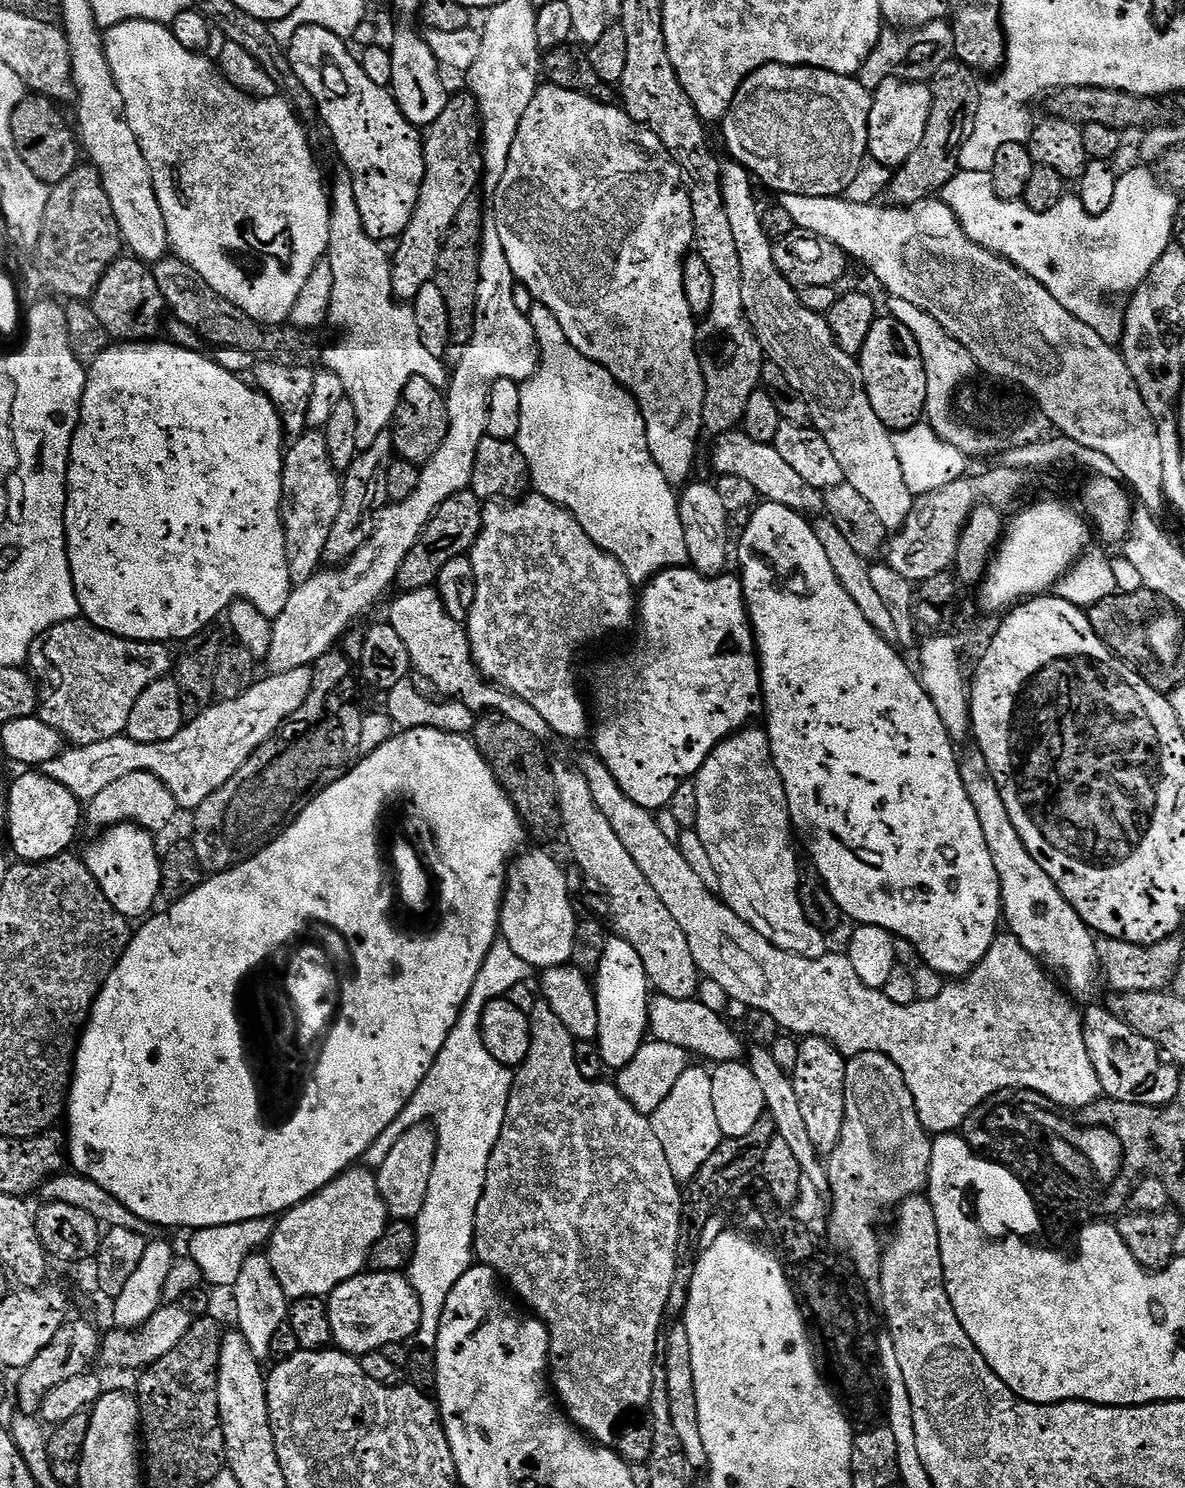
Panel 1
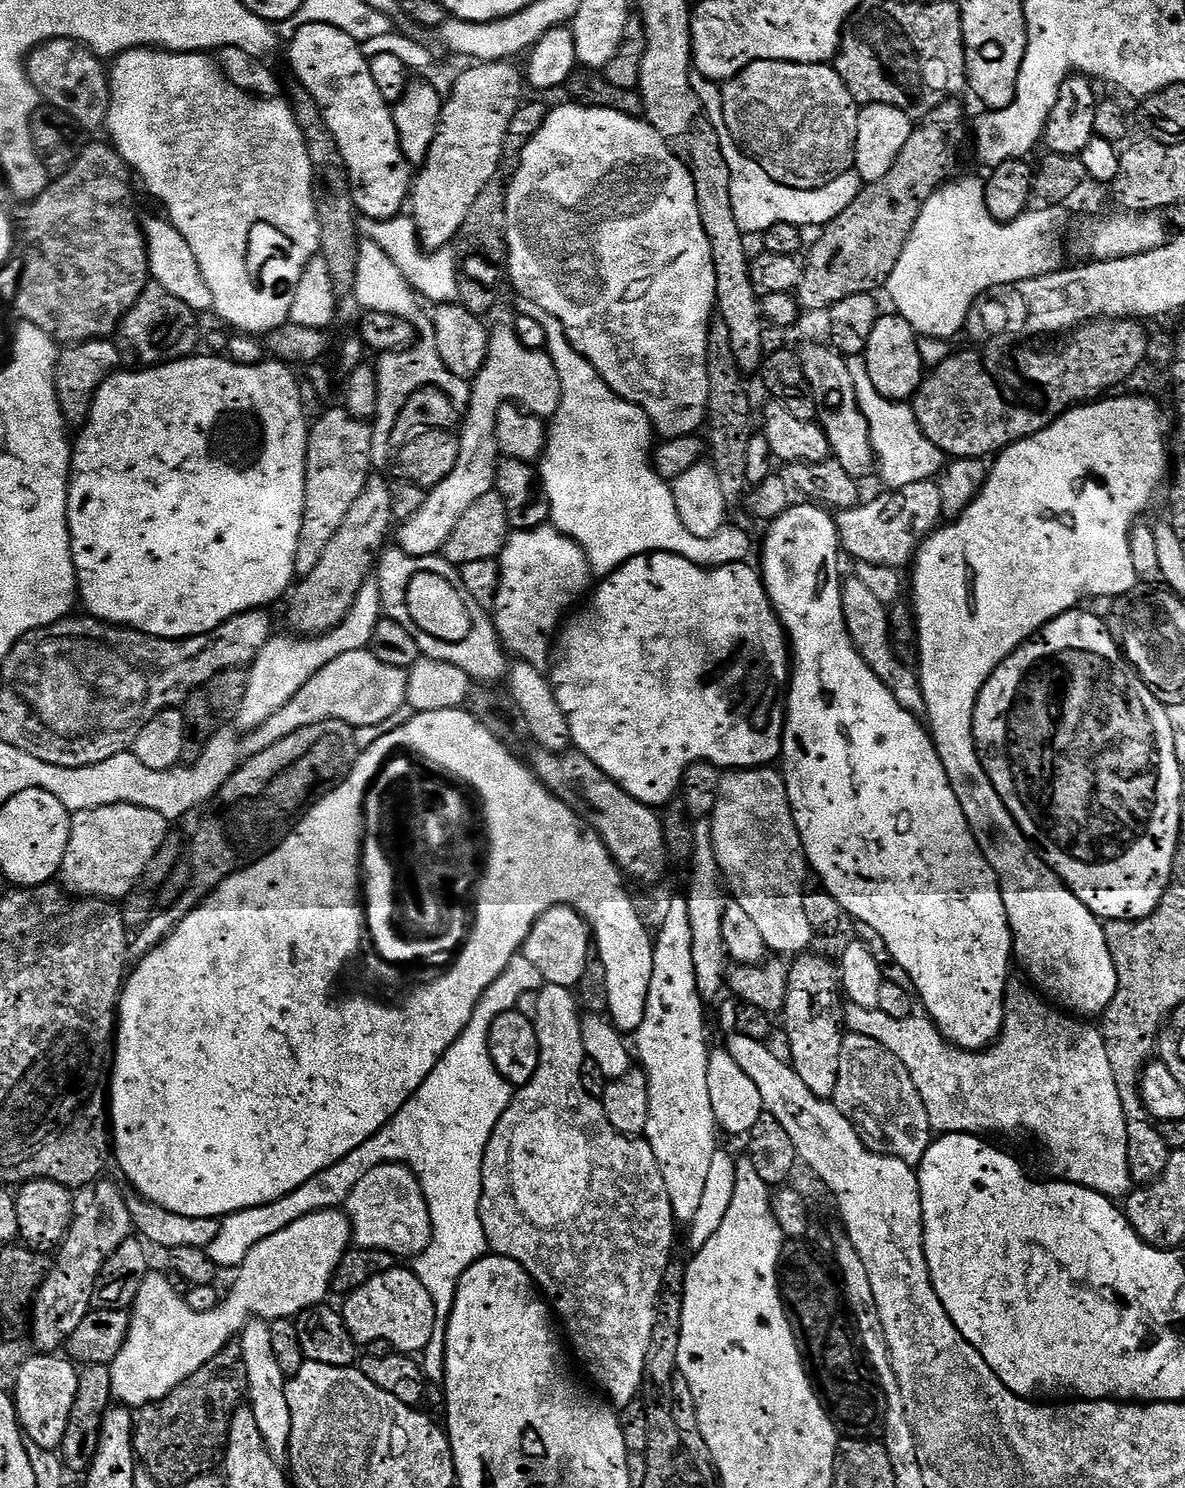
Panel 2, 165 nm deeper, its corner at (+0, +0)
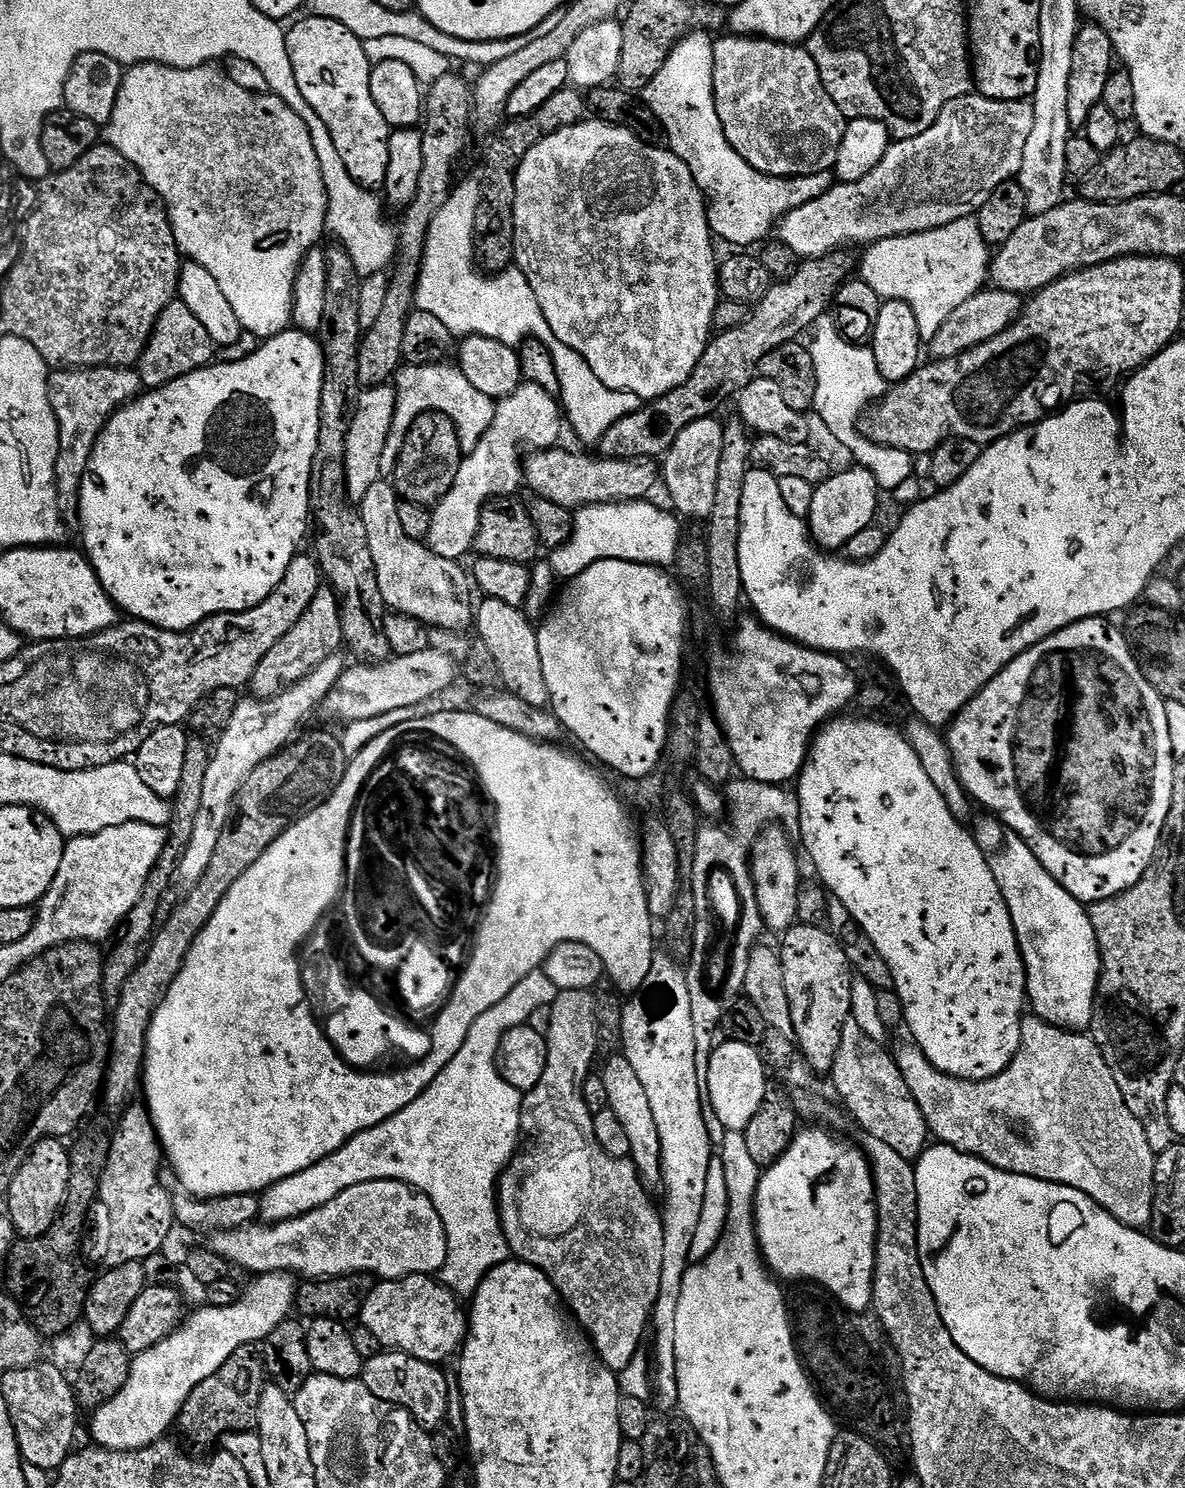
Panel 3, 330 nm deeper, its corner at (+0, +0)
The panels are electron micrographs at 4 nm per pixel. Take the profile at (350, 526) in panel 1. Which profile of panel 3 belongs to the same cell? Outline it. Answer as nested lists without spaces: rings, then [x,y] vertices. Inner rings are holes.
[[[322,586],[318,594],[314,594],[314,602],[306,606],[306,614],[294,622],[294,627],[290,629],[290,634],[278,638],[274,646],[270,646],[270,654],[258,662],[250,681],[251,695],[257,700],[268,700],[271,696],[276,696],[280,692],[286,691],[290,686],[294,686],[306,674],[310,674],[326,658],[337,655],[344,644],[342,634],[342,614],[340,613],[340,600],[336,597],[331,587]]]

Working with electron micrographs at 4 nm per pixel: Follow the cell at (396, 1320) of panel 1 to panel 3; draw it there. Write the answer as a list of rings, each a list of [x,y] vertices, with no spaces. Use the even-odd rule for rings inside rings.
[[[403,1276],[401,1280],[380,1280],[372,1293],[364,1300],[358,1320],[371,1331],[385,1349],[393,1352],[405,1352],[422,1362],[443,1365],[457,1355],[464,1346],[464,1337],[468,1335],[468,1312],[462,1305],[461,1297],[456,1296],[439,1279],[432,1276]]]

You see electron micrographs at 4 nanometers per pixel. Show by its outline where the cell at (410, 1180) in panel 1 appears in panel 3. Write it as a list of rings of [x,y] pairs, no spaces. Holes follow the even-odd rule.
[[[375,1180],[374,1182],[362,1182],[358,1186],[350,1186],[350,1190],[342,1190],[334,1202],[326,1202],[318,1210],[314,1210],[305,1216],[299,1216],[293,1220],[287,1220],[281,1224],[270,1224],[267,1226],[249,1226],[247,1228],[231,1228],[228,1232],[217,1232],[211,1237],[211,1251],[217,1252],[229,1265],[245,1268],[251,1274],[263,1274],[265,1272],[282,1272],[285,1274],[299,1274],[304,1278],[331,1278],[333,1276],[355,1276],[367,1274],[380,1280],[401,1280],[403,1276],[432,1276],[439,1273],[440,1267],[446,1262],[448,1243],[446,1242],[446,1226],[442,1226],[442,1218],[438,1218],[438,1210],[434,1210],[434,1202],[426,1194],[422,1194],[409,1184],[403,1184],[397,1180]]]

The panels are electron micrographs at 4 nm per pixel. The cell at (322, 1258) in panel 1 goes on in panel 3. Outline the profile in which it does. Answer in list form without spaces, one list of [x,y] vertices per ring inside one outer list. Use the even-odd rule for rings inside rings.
[[[265,1272],[257,1275],[239,1299],[228,1306],[201,1306],[189,1315],[170,1335],[150,1350],[139,1353],[132,1361],[126,1386],[92,1416],[92,1436],[101,1448],[115,1452],[136,1452],[155,1440],[169,1435],[168,1427],[177,1423],[186,1398],[210,1374],[214,1374],[234,1354],[234,1350],[263,1342],[283,1320],[289,1319],[296,1302],[298,1280],[295,1275]]]

